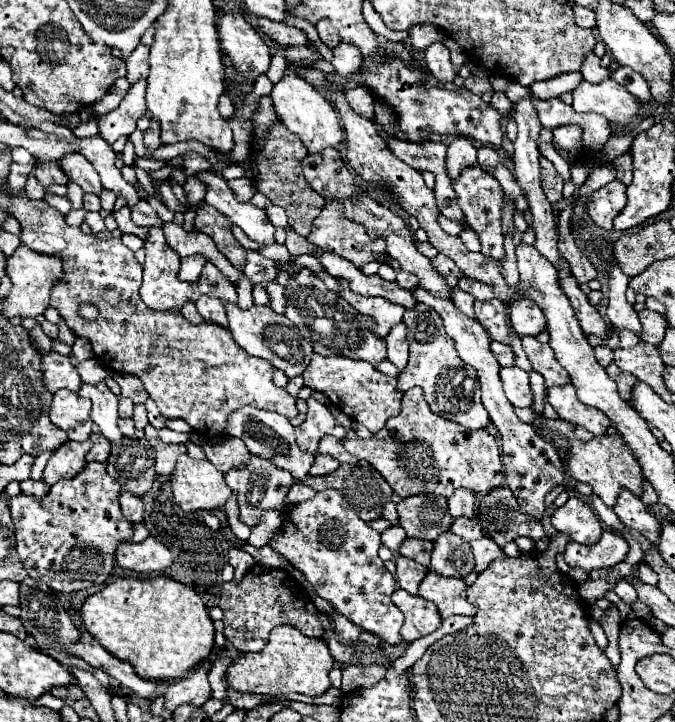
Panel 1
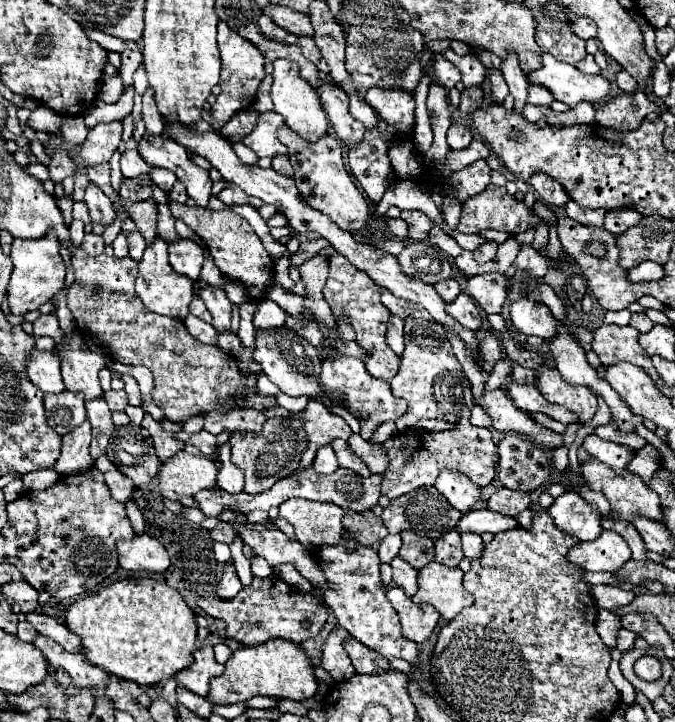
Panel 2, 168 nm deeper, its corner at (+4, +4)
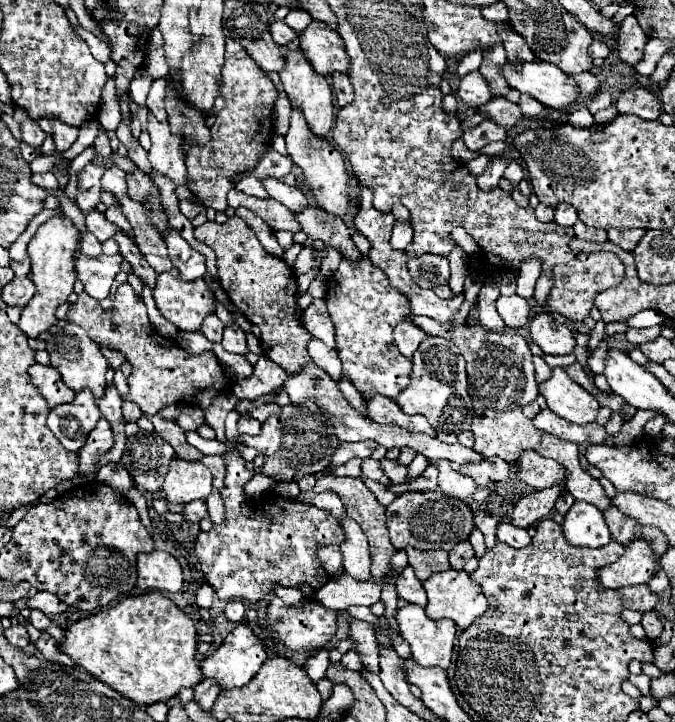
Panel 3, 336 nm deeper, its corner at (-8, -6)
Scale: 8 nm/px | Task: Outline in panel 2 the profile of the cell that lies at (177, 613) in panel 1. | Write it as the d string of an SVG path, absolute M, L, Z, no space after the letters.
M126 578L76 600L66 612L66 628L80 636L90 664L140 686L154 686L188 668L198 630L184 598L166 582L152 578Z

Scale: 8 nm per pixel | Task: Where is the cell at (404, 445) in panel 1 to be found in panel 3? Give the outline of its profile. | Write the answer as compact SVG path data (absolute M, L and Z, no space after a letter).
M484 458L480 462L462 464L460 472L474 478L480 488L486 488L486 486L492 486L496 482L508 480L512 474L512 464L504 462L502 458Z

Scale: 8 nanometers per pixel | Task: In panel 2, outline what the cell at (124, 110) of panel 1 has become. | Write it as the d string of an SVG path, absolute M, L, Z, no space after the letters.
M110 122L110 124L96 124L82 146L72 148L70 158L76 166L74 172L74 202L80 202L84 198L84 190L88 186L88 174L86 168L96 166L100 162L108 162L112 152L118 148L122 140L122 122Z

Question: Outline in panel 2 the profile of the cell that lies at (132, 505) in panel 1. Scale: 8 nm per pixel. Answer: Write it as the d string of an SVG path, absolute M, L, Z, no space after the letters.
M100 456L94 466L104 474L104 480L112 492L112 496L118 500L118 502L128 502L132 498L132 480L128 476L124 476L110 460L108 456Z

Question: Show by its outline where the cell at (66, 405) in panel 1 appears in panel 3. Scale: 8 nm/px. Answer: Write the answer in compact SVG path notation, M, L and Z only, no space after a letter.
M82 390L68 404L54 406L48 414L48 428L60 440L66 450L78 452L84 446L84 438L92 432L100 418L98 406L90 390Z

